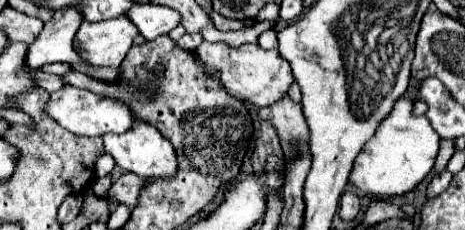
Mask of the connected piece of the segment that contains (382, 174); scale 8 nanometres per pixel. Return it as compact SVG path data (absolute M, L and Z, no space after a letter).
M404 93L404 97L396 99L396 107L392 107L392 115L380 123L376 135L364 145L358 153L348 183L358 189L358 195L366 195L376 201L386 201L392 197L402 197L412 191L434 167L440 137L430 127L426 115L414 115L414 97Z

